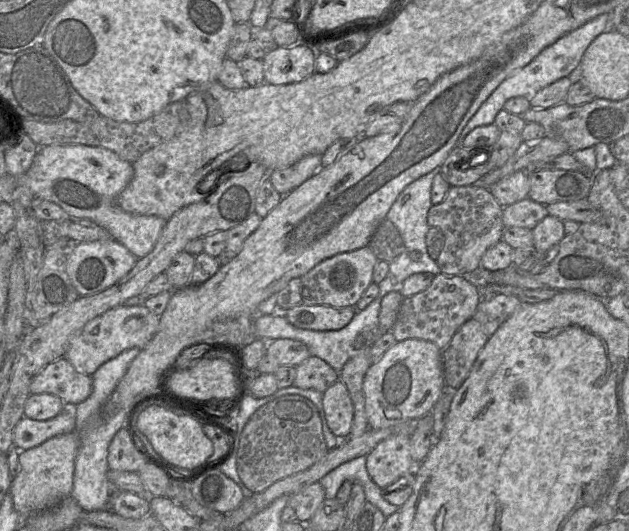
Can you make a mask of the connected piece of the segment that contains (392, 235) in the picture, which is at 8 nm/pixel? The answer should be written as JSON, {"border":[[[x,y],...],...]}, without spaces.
{"border":[[[384,219],[373,233],[369,246],[378,260],[390,263],[404,251],[404,241],[398,228]]]}

